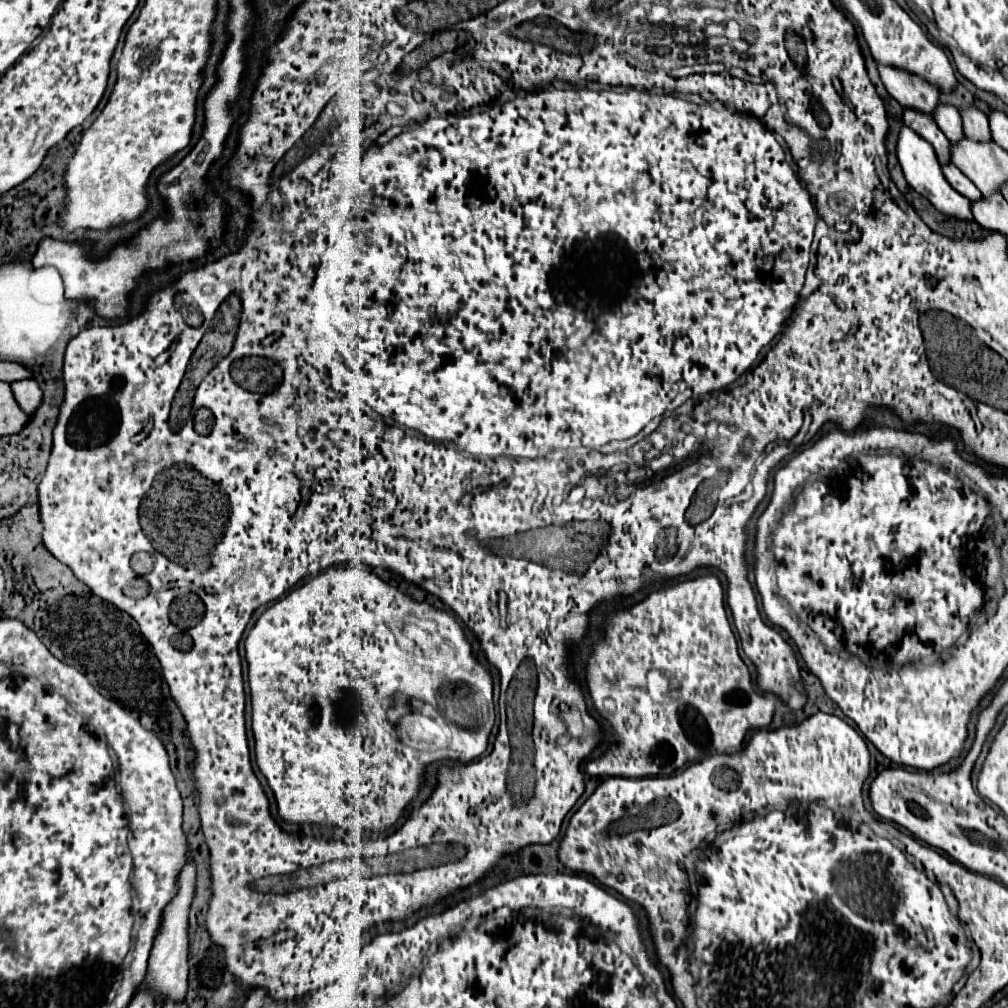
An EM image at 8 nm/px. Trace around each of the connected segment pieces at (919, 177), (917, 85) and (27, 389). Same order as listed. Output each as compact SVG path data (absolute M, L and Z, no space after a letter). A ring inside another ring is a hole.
M903 127L901 133L899 133L899 141L897 141L897 157L899 157L899 163L903 167L903 173L905 173L905 179L907 183L917 191L921 193L925 199L929 199L931 205L935 205L937 211L941 211L943 215L947 217L953 217L953 219L961 219L961 221L973 221L973 213L971 213L971 201L967 201L967 197L963 197L961 193L957 193L949 181L945 179L943 171L941 171L941 165L937 161L937 155L933 151L933 147L921 139L915 131L911 131L909 127Z
M879 65L879 75L889 91L891 97L899 101L905 109L913 109L925 115L935 113L939 105L939 91L927 81L919 81L919 77L911 77L909 73L903 73L899 69L887 69L885 65Z
M35 379L15 381L15 383L11 383L11 389L13 389L15 399L19 401L19 405L25 413L33 415L39 409L39 405L43 401L43 391Z

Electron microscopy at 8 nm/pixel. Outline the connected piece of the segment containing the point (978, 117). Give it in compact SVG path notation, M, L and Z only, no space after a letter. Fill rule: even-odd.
M977 107L961 109L961 119L965 127L965 135L973 141L991 141L991 129L987 115L981 113Z

